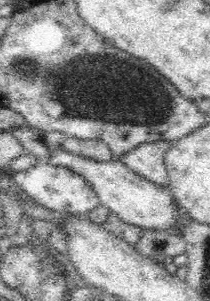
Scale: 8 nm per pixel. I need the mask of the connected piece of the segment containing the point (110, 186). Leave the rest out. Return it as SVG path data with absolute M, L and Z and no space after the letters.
M63 149L53 151L50 165L65 167L79 174L95 190L100 199L100 205L109 208L121 221L145 230L167 231L168 228L178 227L179 215L177 203L167 186L159 187L140 175L132 173L119 160L107 163L90 161L85 157L76 157Z

